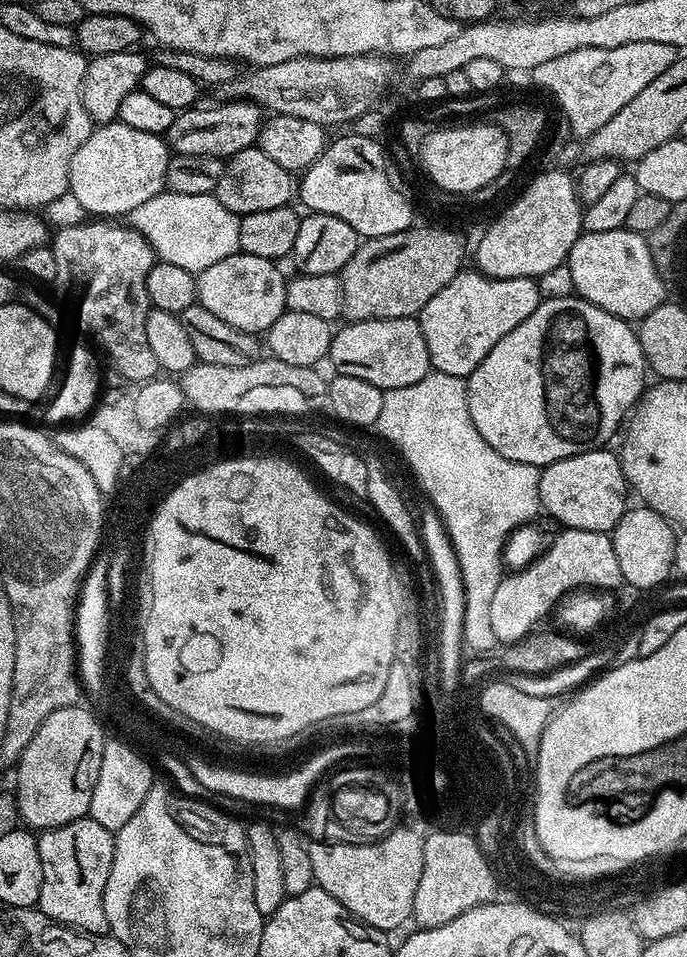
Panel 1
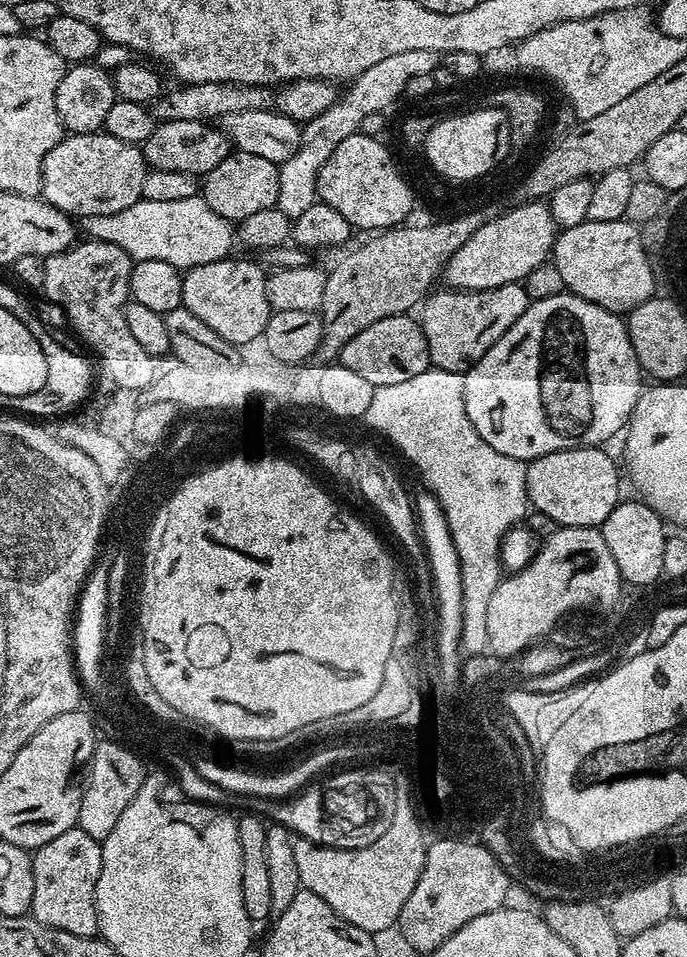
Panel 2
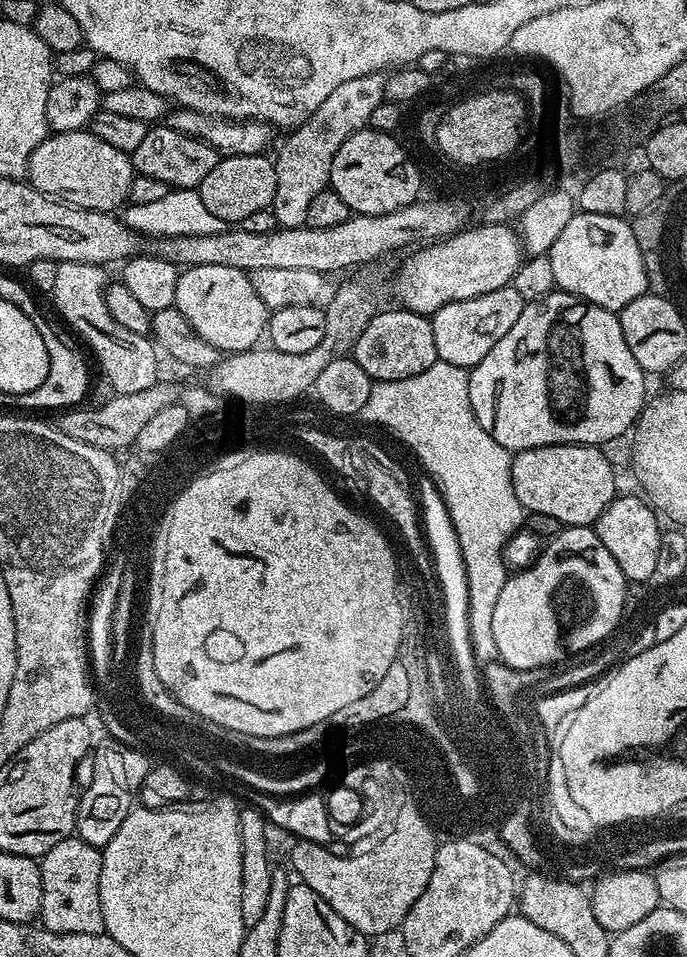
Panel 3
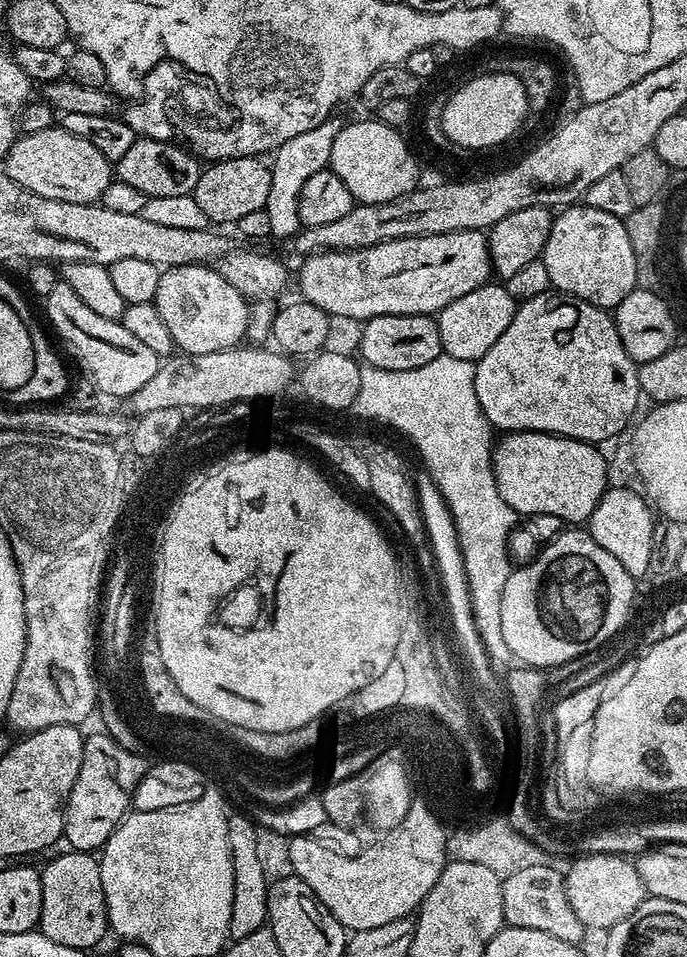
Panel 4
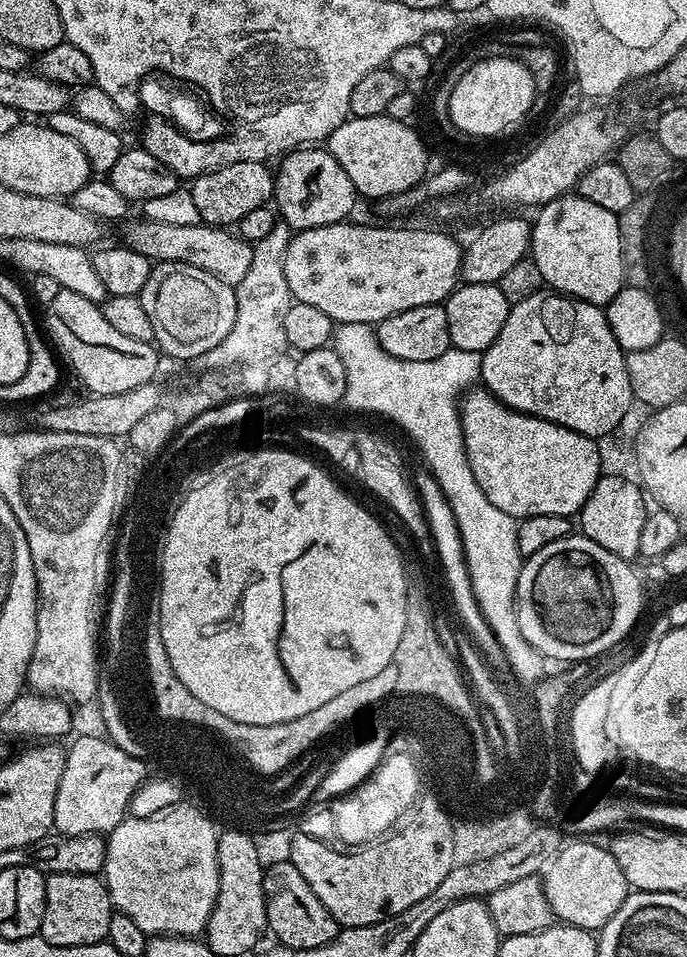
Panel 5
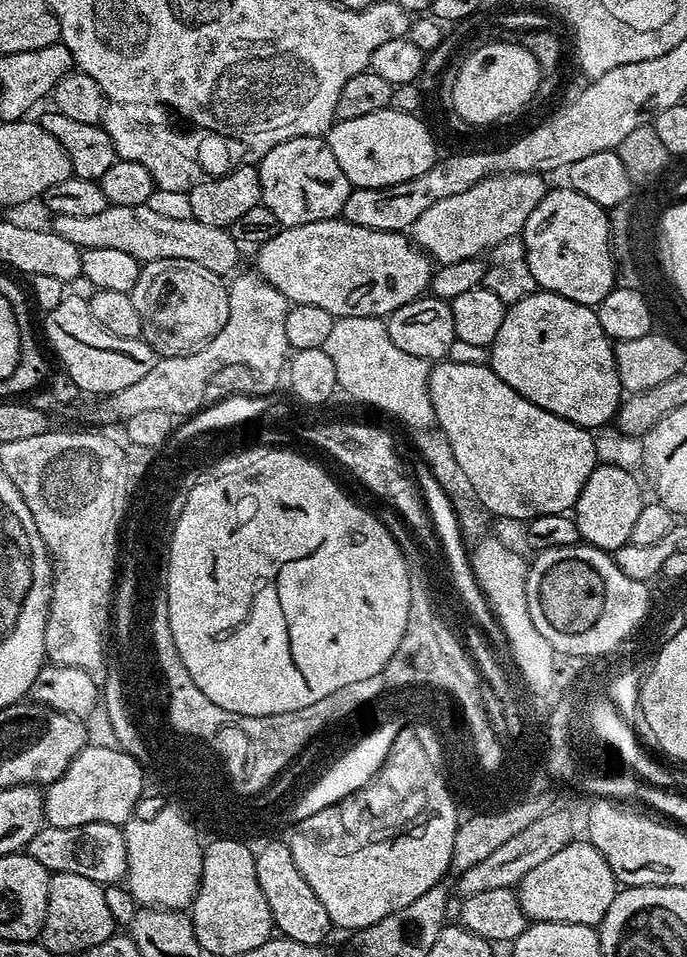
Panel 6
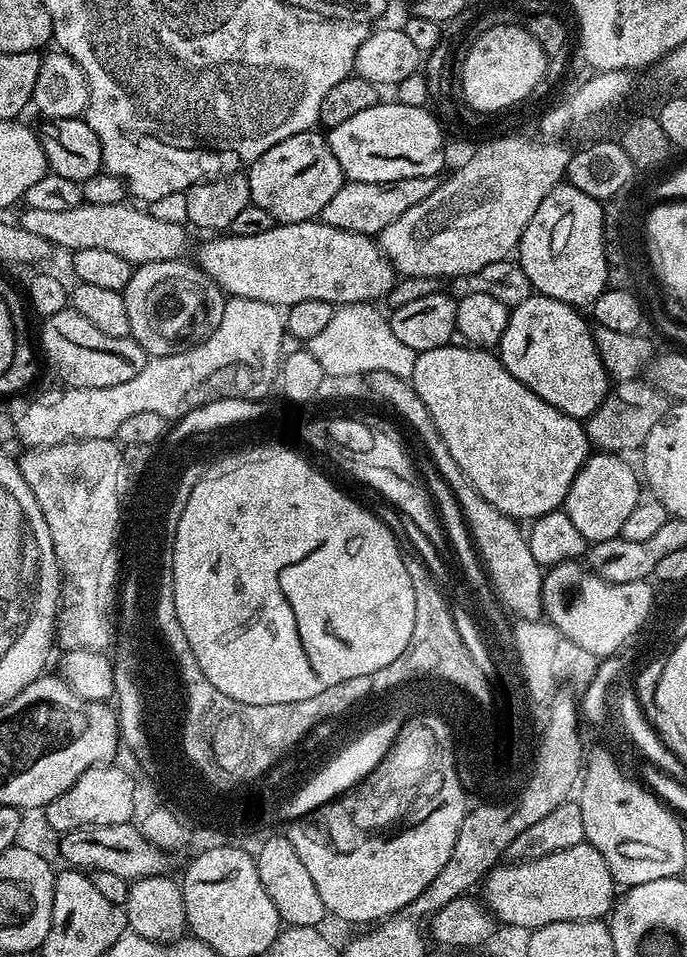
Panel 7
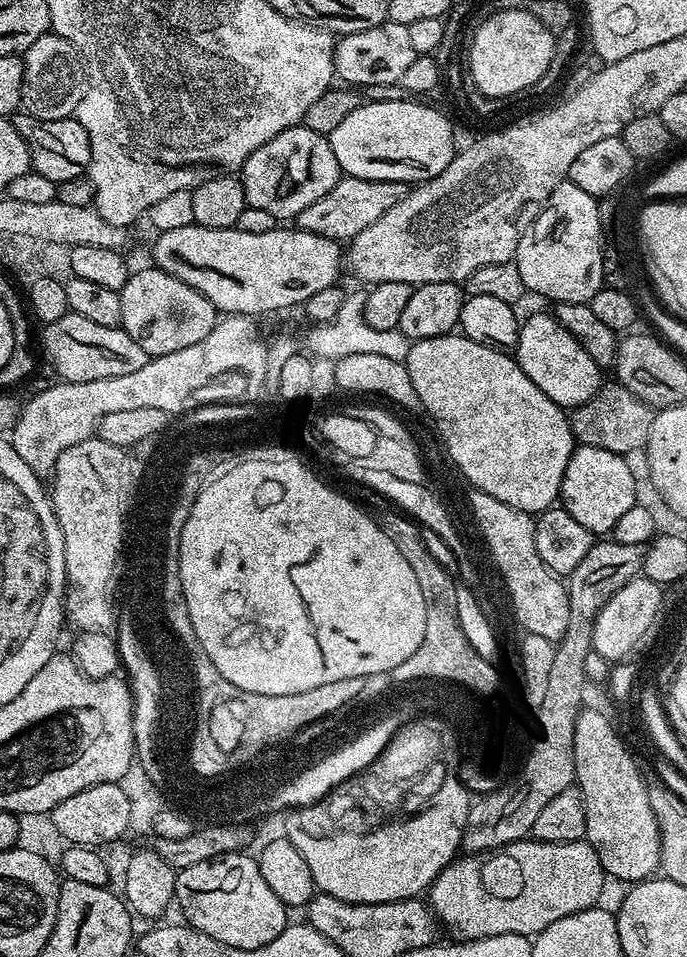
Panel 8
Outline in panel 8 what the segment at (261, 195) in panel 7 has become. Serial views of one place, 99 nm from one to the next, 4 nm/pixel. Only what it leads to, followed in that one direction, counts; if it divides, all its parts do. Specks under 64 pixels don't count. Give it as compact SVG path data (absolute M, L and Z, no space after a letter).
M305 126L287 128L246 158L242 166L244 202L249 209L257 208L268 216L277 216L280 219L277 221L288 222L302 214L306 206L318 202L338 183L341 175L327 135Z

